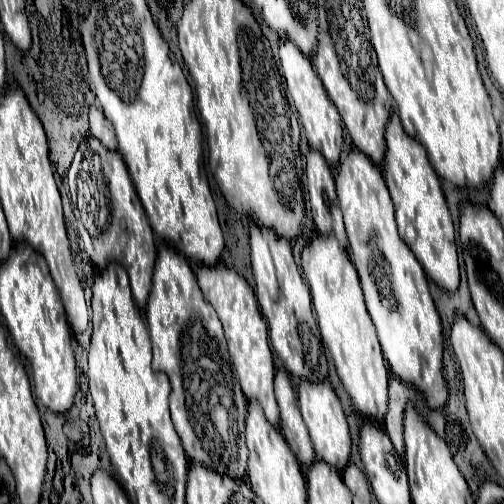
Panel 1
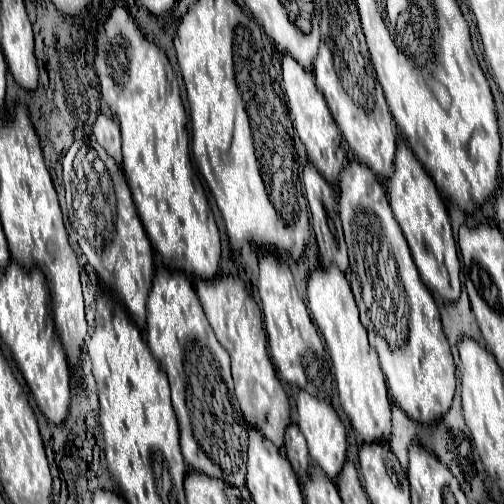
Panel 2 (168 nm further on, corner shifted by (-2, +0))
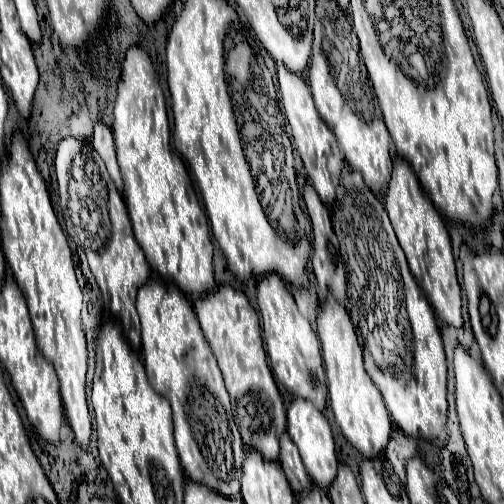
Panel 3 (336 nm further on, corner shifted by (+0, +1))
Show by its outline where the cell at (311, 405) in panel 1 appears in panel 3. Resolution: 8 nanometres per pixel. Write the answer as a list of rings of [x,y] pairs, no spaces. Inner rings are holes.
[[[296,398],[296,400],[292,400],[292,404],[288,408],[288,434],[296,442],[310,478],[320,488],[328,488],[336,478],[338,458],[336,458],[336,444],[334,444],[332,428],[328,424],[326,416],[320,410],[316,410],[312,402],[308,402],[304,398]]]

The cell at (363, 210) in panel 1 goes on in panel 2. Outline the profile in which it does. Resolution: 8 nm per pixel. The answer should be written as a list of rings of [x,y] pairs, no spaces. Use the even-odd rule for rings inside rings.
[[[352,159],[346,163],[340,175],[340,219],[344,227],[344,237],[348,243],[350,255],[350,285],[360,309],[360,321],[368,331],[368,341],[376,349],[380,367],[386,377],[390,399],[412,419],[424,425],[438,421],[442,415],[448,413],[454,397],[456,377],[454,377],[454,359],[446,341],[446,335],[440,325],[440,313],[436,307],[434,297],[420,281],[420,275],[414,267],[408,243],[392,215],[388,205],[388,197],[378,183],[376,175],[366,169],[366,165]]]

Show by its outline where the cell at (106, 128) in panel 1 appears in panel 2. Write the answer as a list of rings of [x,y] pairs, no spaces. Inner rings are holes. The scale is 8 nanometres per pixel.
[[[98,115],[94,123],[94,139],[104,147],[104,151],[120,165],[122,163],[122,143],[120,143],[120,127],[106,115]]]

